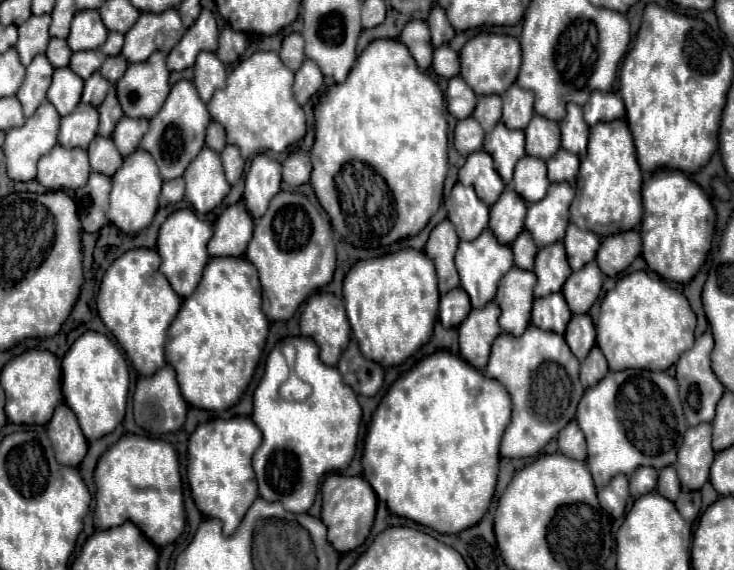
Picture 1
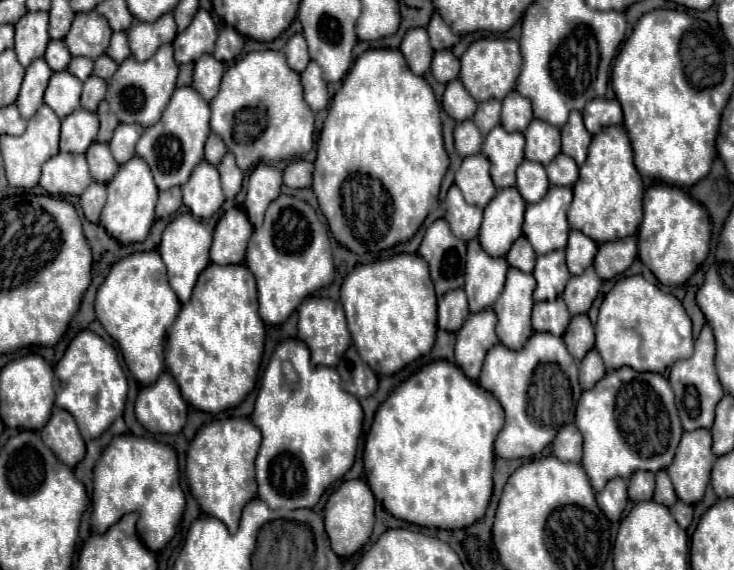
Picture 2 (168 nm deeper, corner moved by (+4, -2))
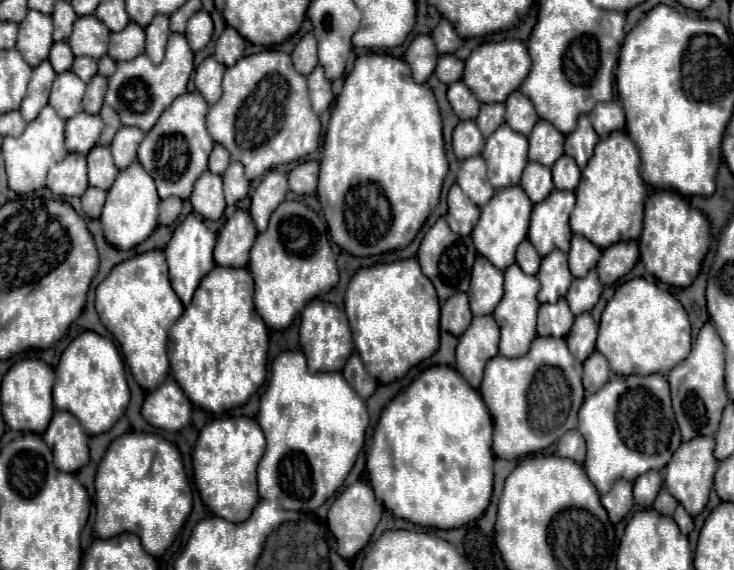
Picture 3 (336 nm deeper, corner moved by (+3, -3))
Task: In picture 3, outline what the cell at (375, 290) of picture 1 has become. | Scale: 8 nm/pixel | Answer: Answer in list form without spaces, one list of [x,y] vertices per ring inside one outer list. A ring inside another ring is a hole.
[[[416,258],[360,268],[344,296],[356,352],[364,366],[382,382],[402,378],[404,372],[438,350],[440,306],[432,282],[420,272]]]

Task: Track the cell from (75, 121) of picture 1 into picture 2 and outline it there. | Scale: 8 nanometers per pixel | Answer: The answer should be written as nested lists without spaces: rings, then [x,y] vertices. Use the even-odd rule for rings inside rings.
[[[77,109],[61,121],[61,151],[85,153],[97,139],[99,119],[91,111]]]

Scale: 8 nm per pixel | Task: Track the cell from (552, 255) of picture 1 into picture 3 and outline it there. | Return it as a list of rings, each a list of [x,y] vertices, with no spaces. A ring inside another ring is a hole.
[[[552,250],[548,256],[542,258],[536,278],[540,280],[538,302],[554,304],[558,298],[566,296],[568,286],[572,282],[572,276],[568,270],[568,256],[560,250]]]

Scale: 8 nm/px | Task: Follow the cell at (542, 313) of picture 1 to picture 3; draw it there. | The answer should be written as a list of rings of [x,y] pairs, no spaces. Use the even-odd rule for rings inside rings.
[[[558,300],[556,304],[542,304],[538,310],[538,336],[554,336],[564,338],[572,326],[572,312],[566,300]]]

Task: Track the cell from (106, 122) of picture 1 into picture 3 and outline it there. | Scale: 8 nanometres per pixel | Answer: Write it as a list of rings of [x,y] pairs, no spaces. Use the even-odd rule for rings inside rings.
[[[104,104],[102,110],[100,110],[100,118],[104,120],[104,132],[102,132],[102,136],[100,136],[100,144],[110,146],[114,134],[116,134],[118,128],[122,126],[122,124],[120,124],[120,118],[118,118],[118,114],[116,114],[110,106],[106,106],[106,104]]]

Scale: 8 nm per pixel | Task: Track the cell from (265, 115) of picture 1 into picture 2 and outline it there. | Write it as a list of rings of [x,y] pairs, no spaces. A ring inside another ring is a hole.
[[[253,51],[239,59],[227,69],[223,87],[209,105],[211,131],[227,143],[243,171],[263,161],[291,159],[313,149],[315,117],[303,97],[301,75],[289,69],[281,51]],[[253,107],[261,107],[261,111],[241,111]]]

